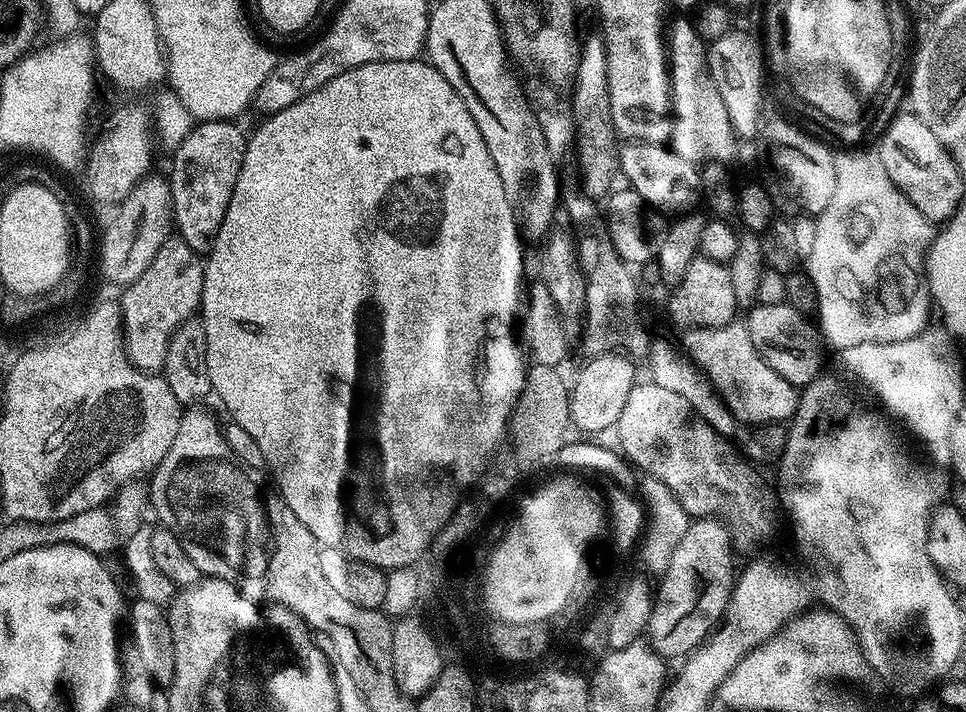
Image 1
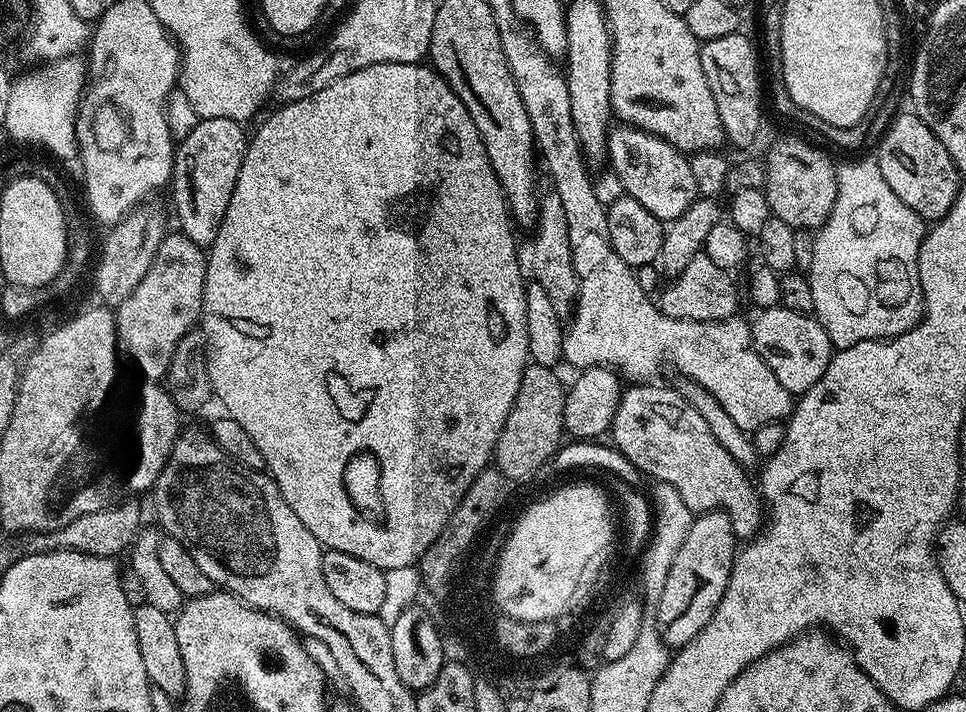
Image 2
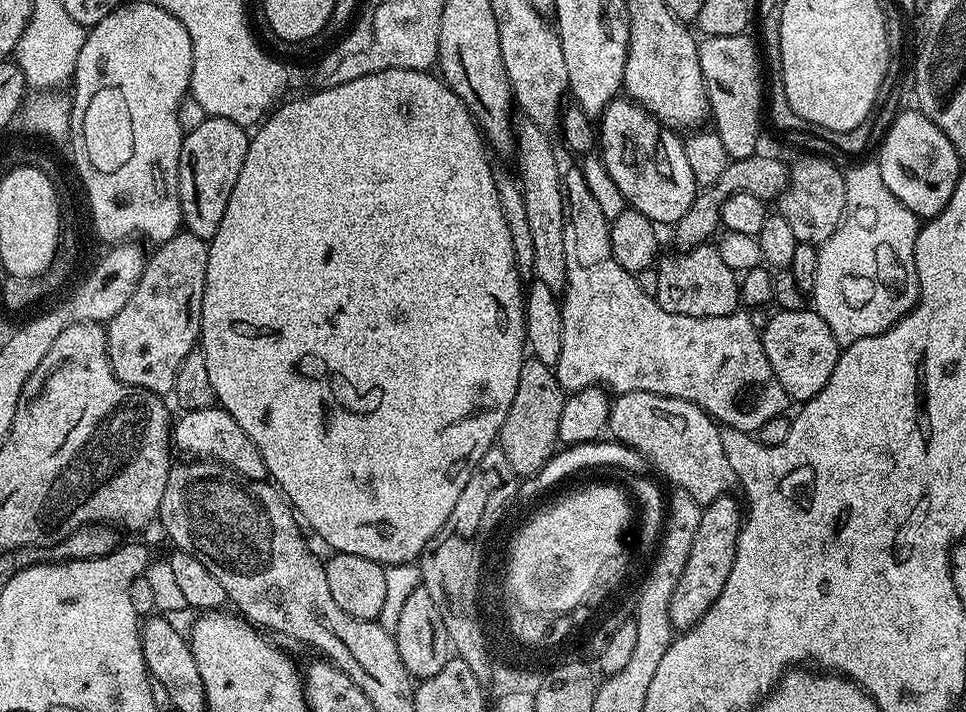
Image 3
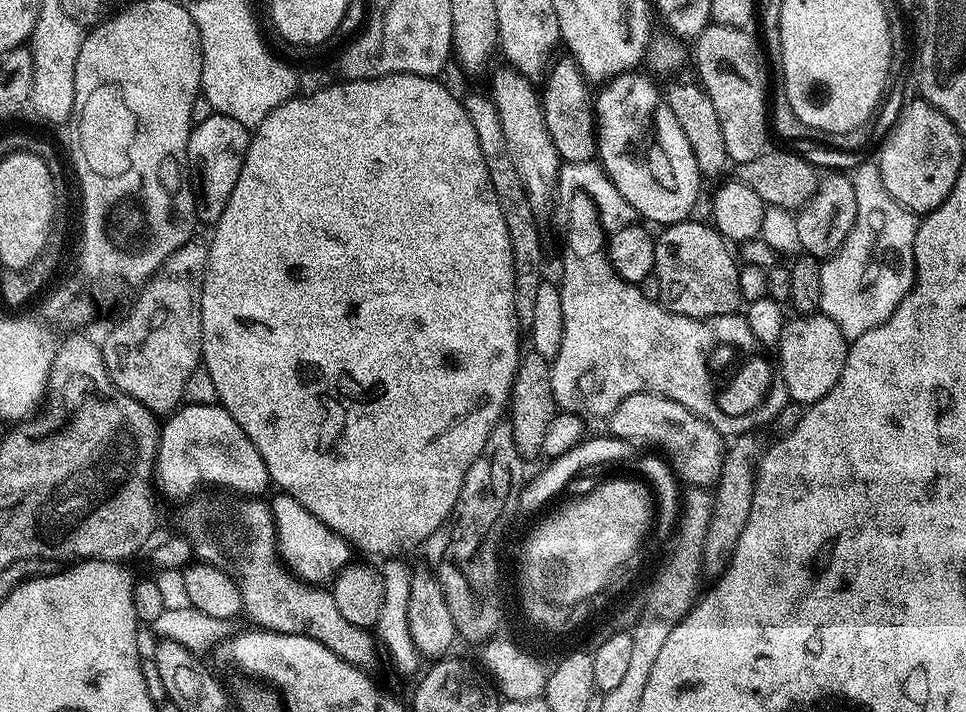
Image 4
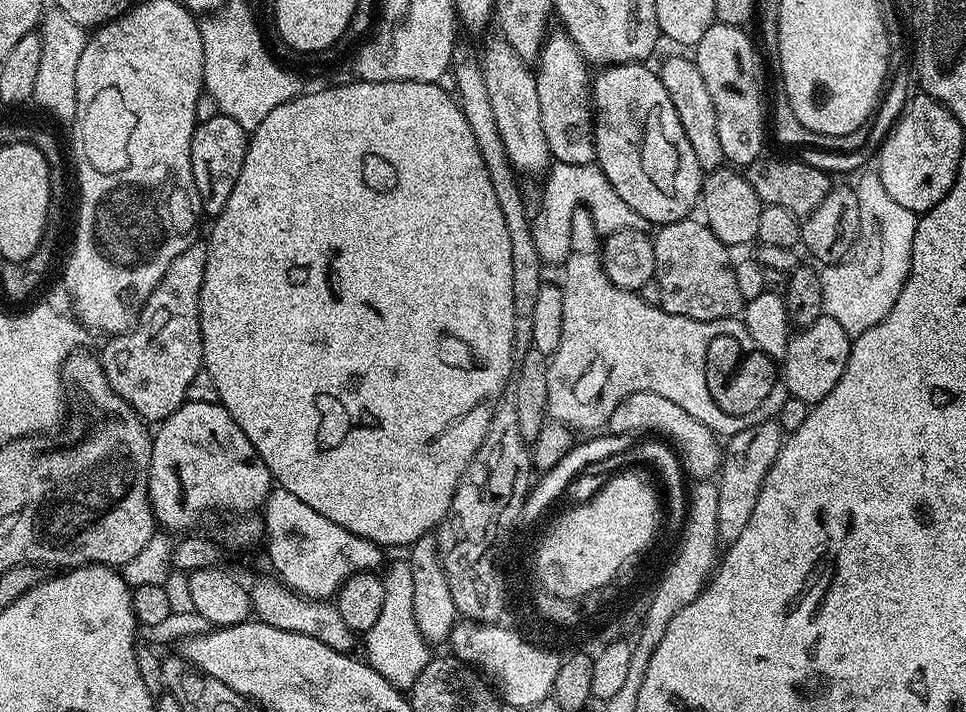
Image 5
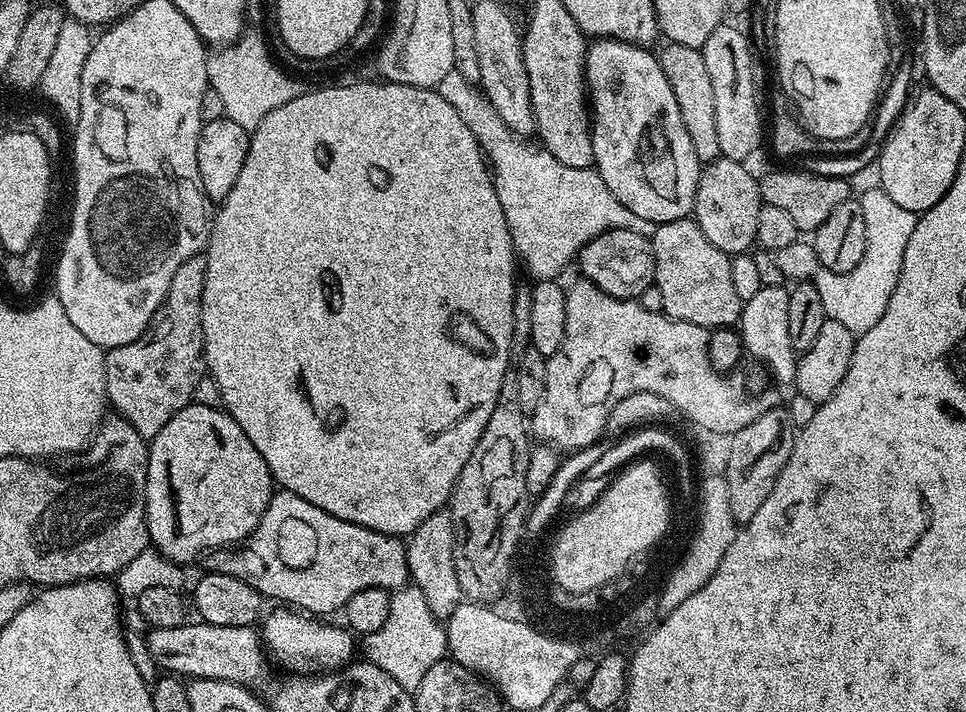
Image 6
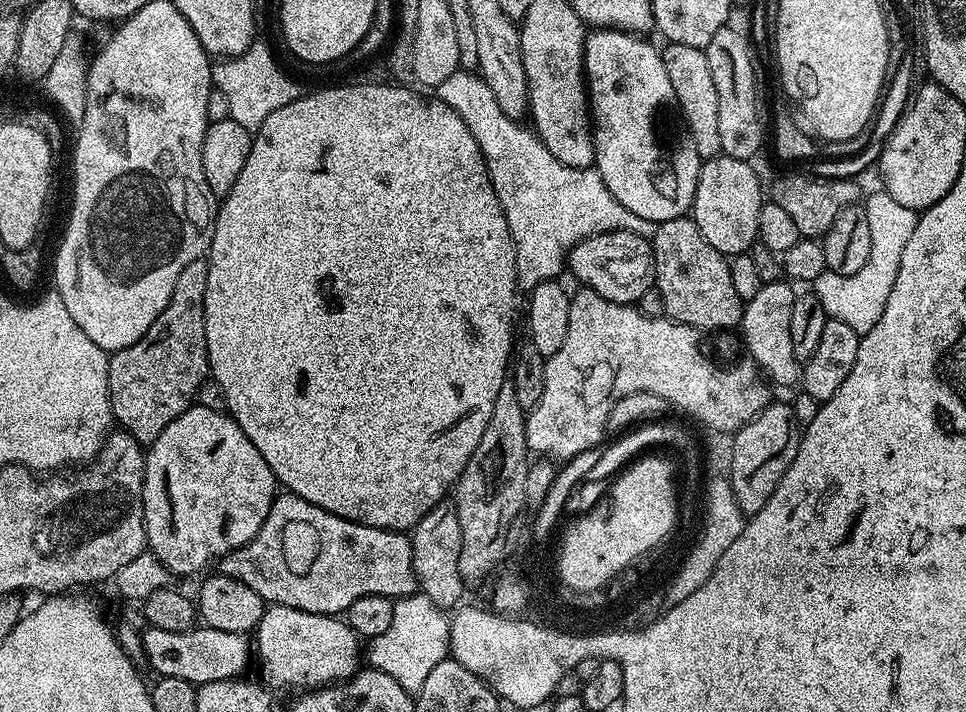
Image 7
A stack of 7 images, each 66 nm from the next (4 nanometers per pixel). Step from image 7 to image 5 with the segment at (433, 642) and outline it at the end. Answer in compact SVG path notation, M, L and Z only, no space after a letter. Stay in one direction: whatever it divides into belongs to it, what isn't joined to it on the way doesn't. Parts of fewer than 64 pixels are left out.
M406 562L390 564L387 565L388 573L383 573L382 576L386 586L386 598L382 605L382 611L378 622L374 622L372 629L363 637L362 644L367 647L366 662L370 667L378 670L378 674L382 674L382 678L389 680L396 688L410 690L414 686L418 674L422 674L422 670L426 670L429 660L433 659L434 652L427 643L422 642L418 622L414 618L414 578L410 575L410 566Z

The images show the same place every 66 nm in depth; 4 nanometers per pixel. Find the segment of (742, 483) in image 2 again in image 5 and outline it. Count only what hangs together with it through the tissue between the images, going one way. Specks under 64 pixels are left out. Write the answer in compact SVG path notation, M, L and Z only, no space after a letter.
M639 392L622 398L622 402L618 402L618 406L614 406L614 414L610 414L606 428L609 433L614 435L649 432L647 434L649 437L659 438L666 442L668 447L676 452L684 472L693 481L715 477L722 463L722 444L717 433L702 426L702 422L698 422L698 418L686 414L686 410L682 410L682 406L674 406L674 402L670 402L670 398L662 398L662 394Z

